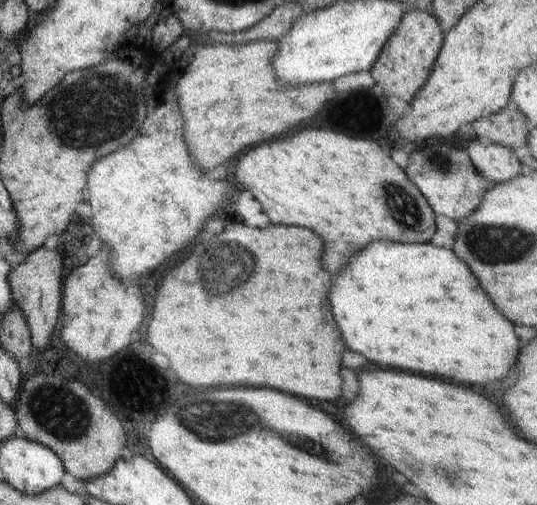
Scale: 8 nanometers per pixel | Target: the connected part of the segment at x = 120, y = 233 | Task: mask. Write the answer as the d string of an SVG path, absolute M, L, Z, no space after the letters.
M171 93L153 111L148 109L147 119L141 125L135 141L99 159L87 175L86 202L92 208L89 224L103 241L102 245L111 250L111 269L115 271L117 279L129 279L145 273L157 263L165 261L169 255L187 247L197 231L201 231L203 221L211 217L231 193L227 183L213 181L191 161L191 155L187 151L189 145L183 137L183 115L175 101L177 97Z

